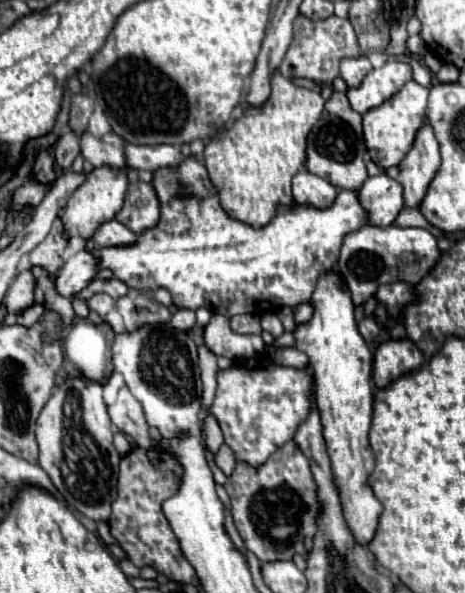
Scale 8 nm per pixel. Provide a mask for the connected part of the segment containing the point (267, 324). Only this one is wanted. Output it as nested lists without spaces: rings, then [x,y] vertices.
[[[265,314],[265,316],[261,318],[261,326],[263,326],[263,330],[267,330],[273,338],[279,338],[279,336],[285,332],[281,320],[279,320],[275,314]]]

